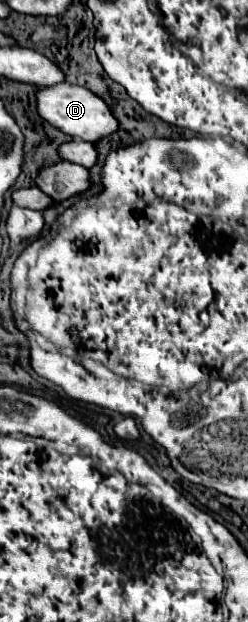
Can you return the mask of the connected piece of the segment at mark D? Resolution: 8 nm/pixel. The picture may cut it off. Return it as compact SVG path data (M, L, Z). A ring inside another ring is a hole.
M65 81L49 85L49 87L37 87L35 99L37 99L37 113L47 123L51 123L53 127L61 129L63 133L67 133L71 137L95 143L97 139L101 139L101 137L105 137L105 135L109 135L117 129L117 121L111 115L105 101L85 87L71 85L71 83L65 83Z

